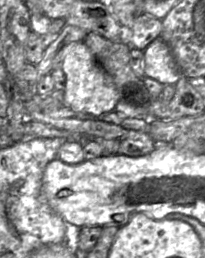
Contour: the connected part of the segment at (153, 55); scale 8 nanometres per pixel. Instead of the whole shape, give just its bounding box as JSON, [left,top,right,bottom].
[144,37,182,85]

